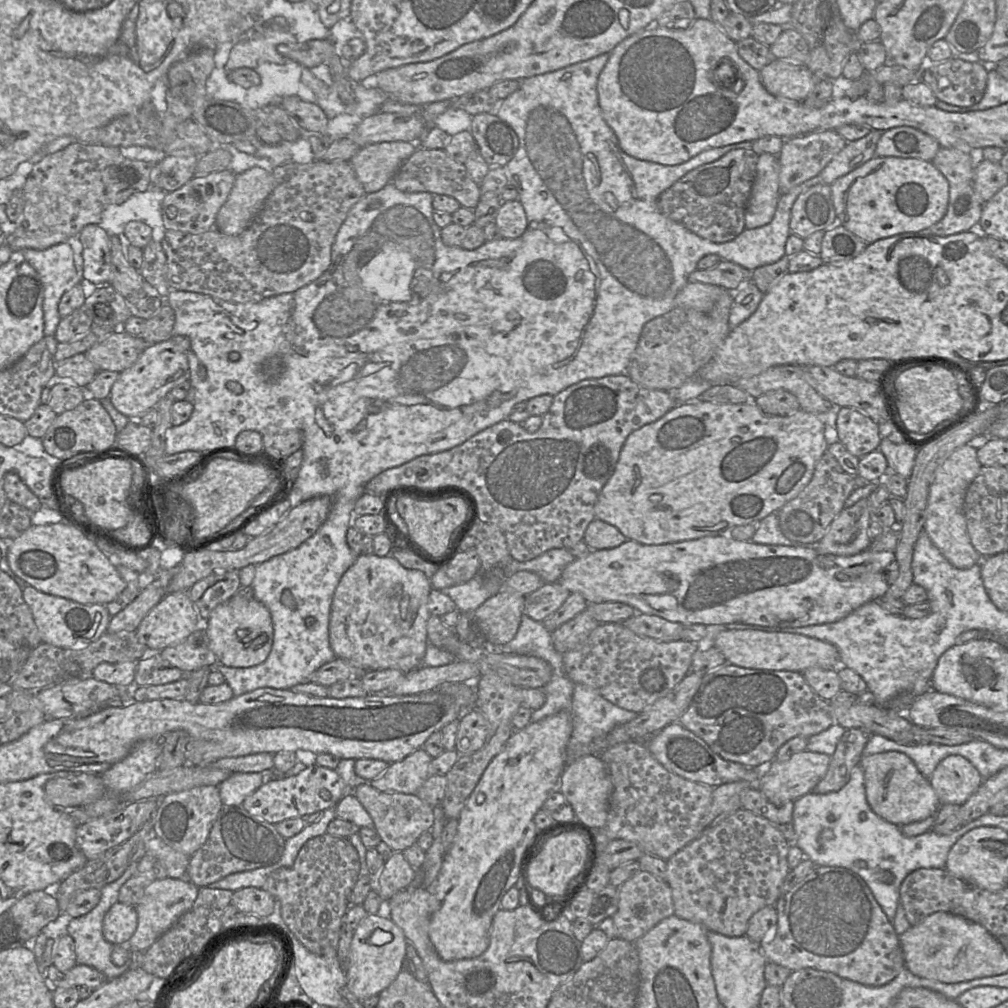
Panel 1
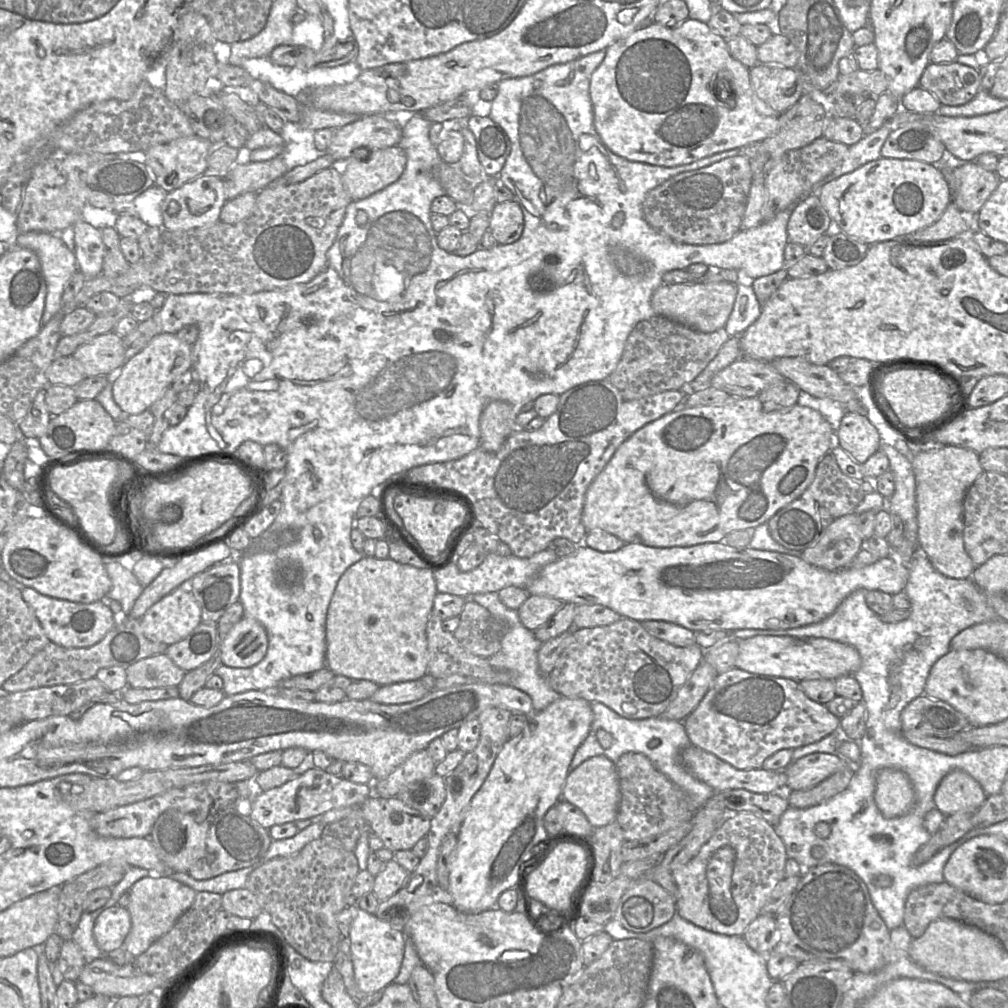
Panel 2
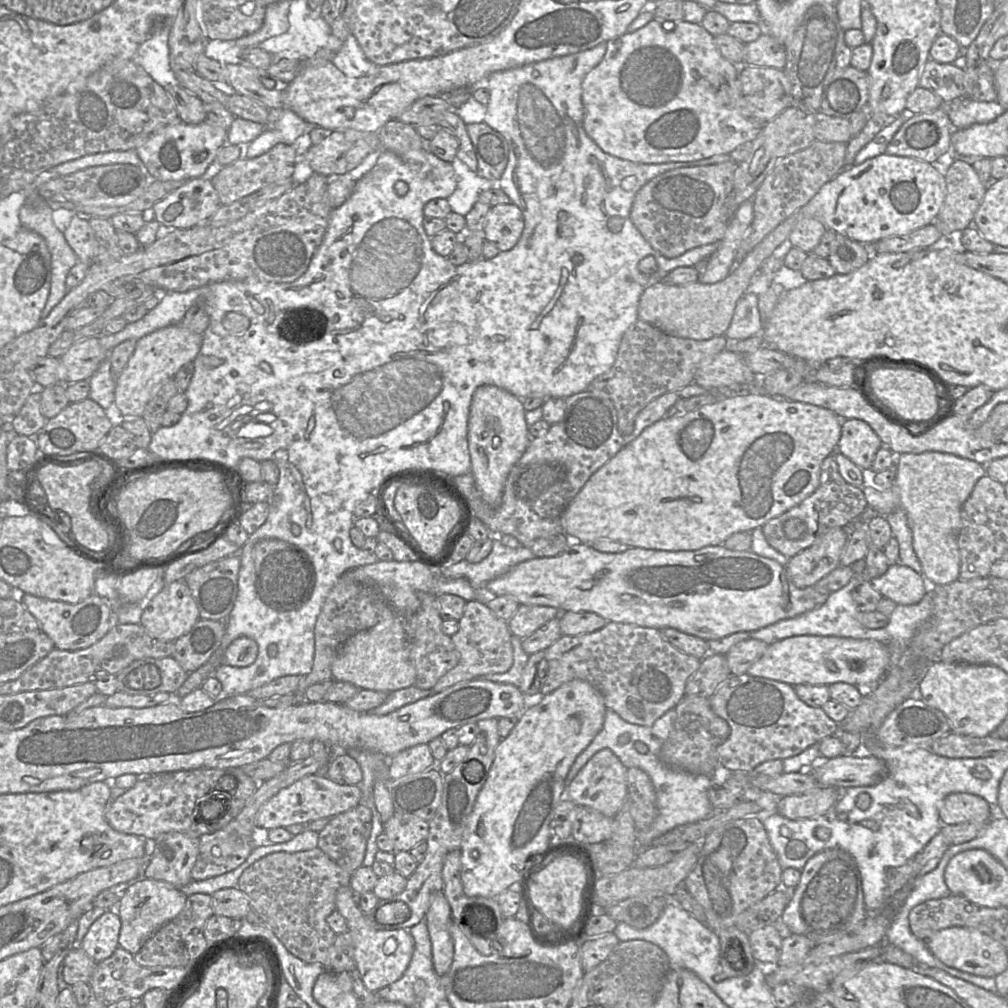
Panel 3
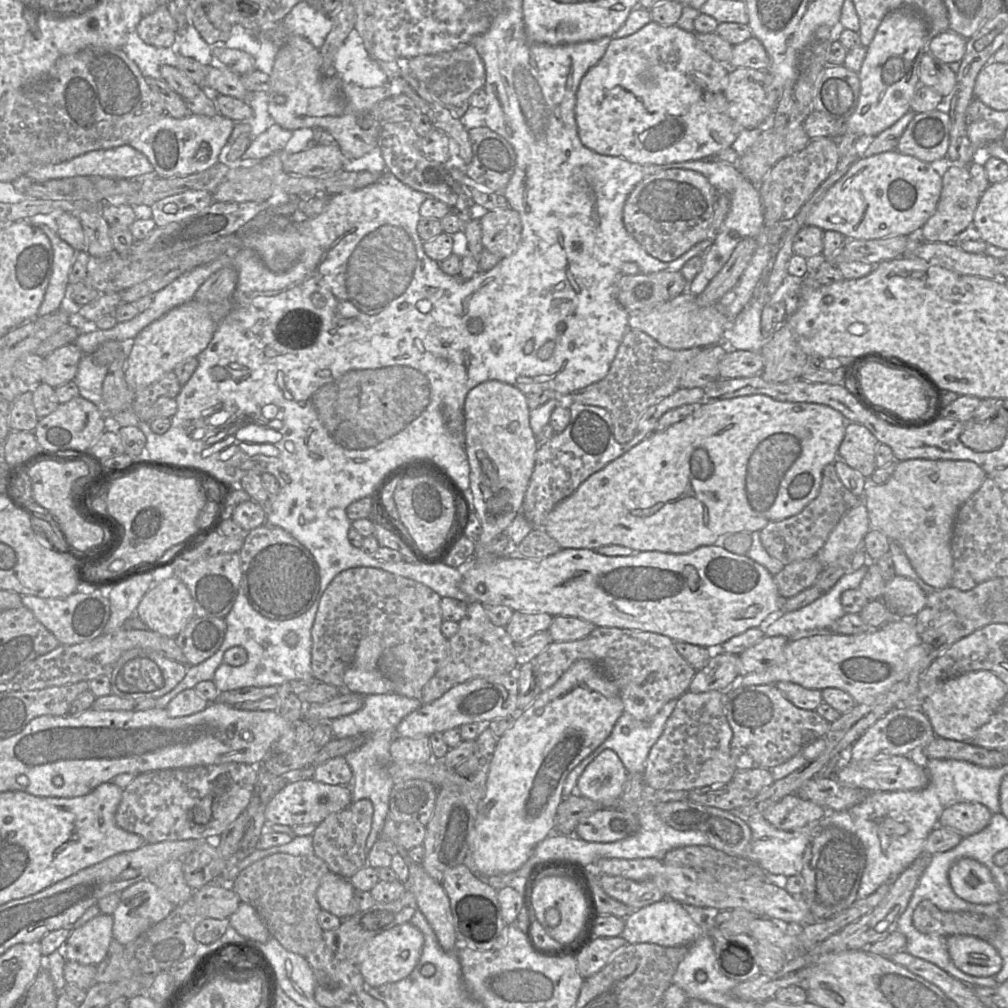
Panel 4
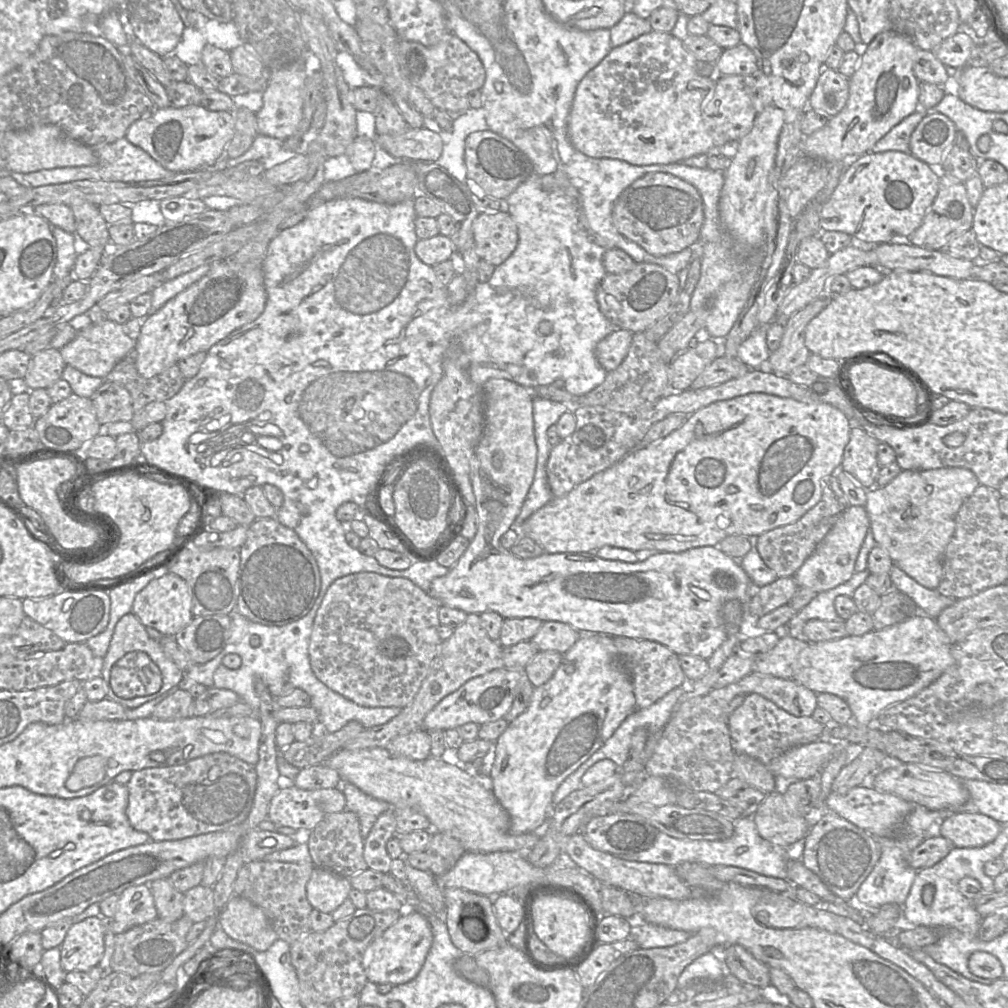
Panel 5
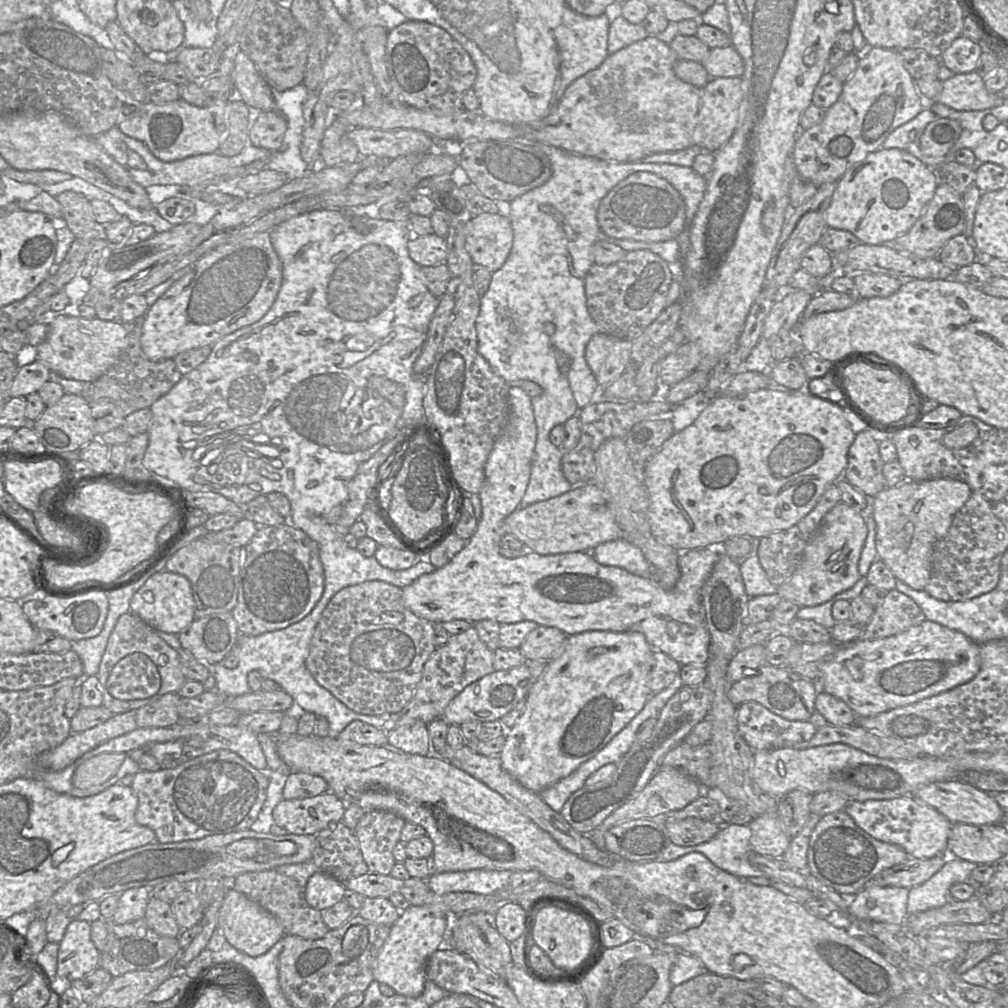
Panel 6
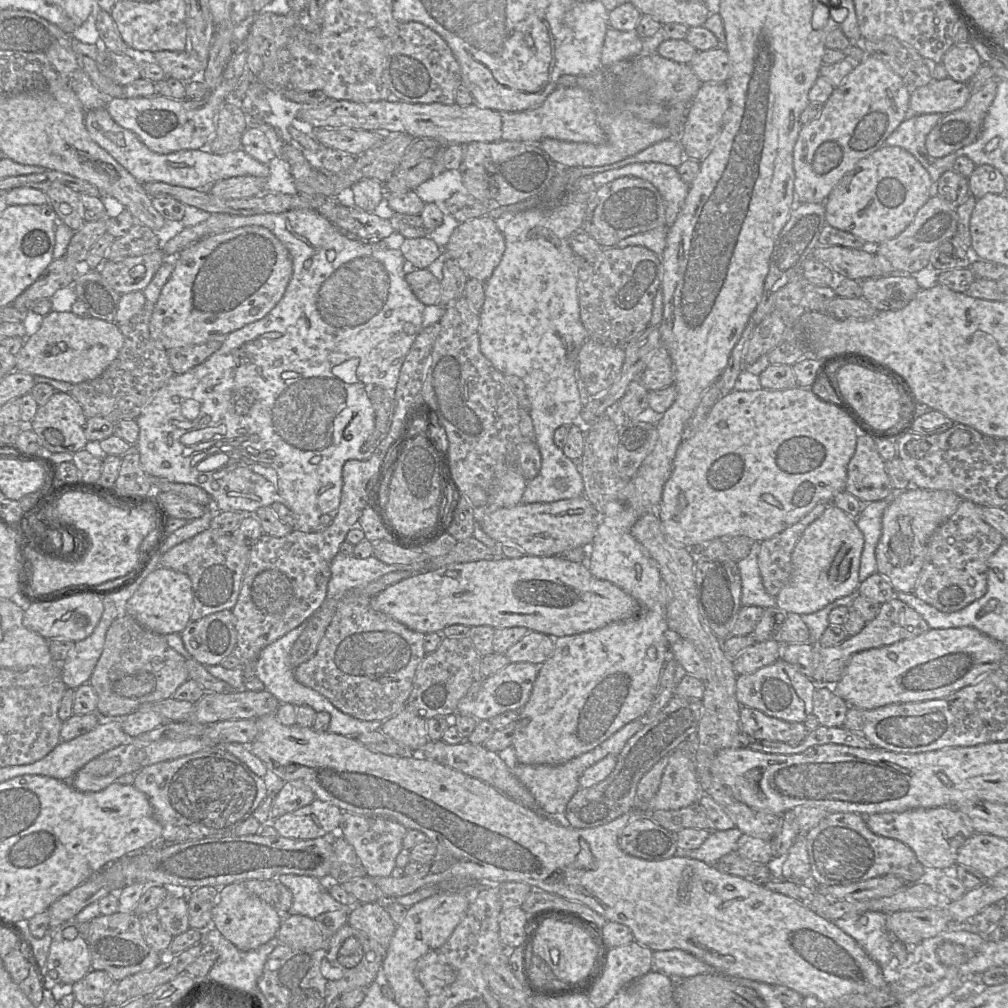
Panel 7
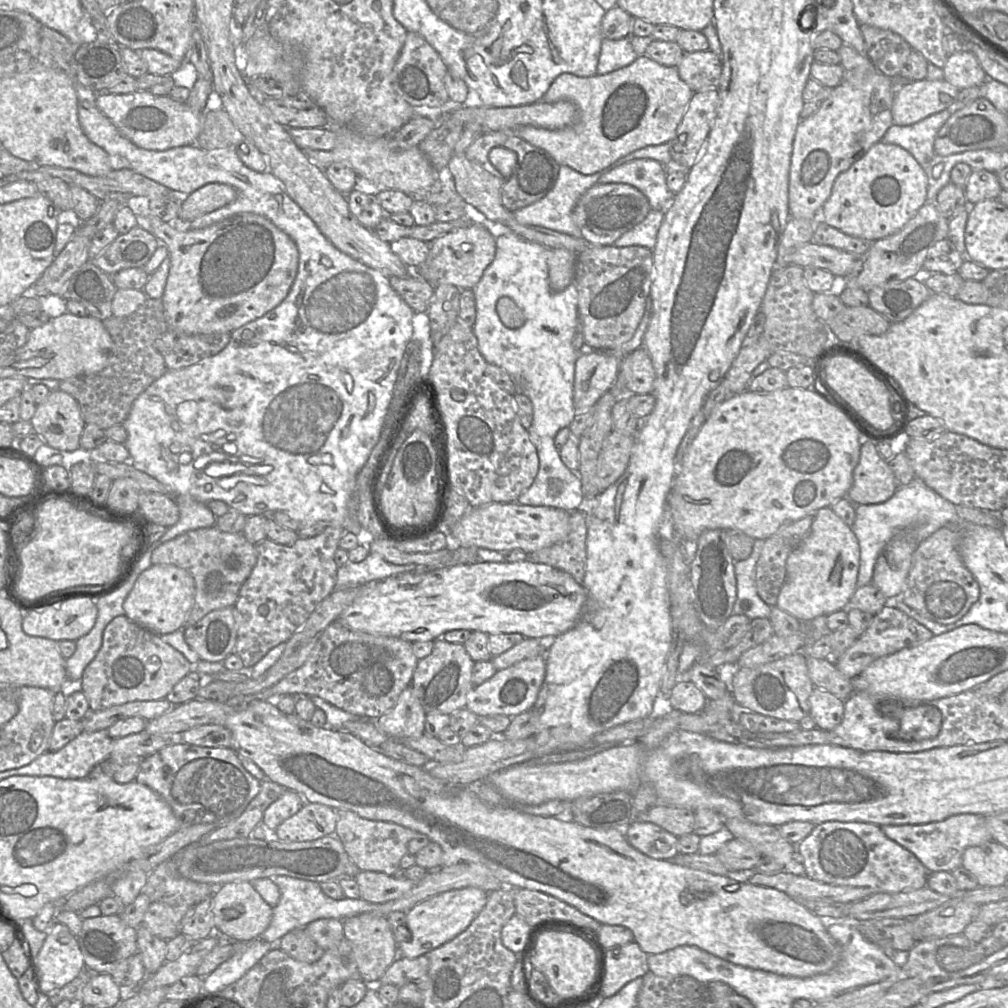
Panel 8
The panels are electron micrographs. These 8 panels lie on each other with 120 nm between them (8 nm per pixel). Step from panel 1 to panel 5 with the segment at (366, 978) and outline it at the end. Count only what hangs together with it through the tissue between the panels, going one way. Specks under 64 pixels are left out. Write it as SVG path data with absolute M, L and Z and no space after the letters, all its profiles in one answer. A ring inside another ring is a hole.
M315 867L307 883L306 894L314 909L331 914L349 898L351 889L349 878ZM405 910L400 918L380 936L375 938L363 956L363 967L368 981L394 986L405 984L420 972L433 942L433 932L428 920L421 913Z

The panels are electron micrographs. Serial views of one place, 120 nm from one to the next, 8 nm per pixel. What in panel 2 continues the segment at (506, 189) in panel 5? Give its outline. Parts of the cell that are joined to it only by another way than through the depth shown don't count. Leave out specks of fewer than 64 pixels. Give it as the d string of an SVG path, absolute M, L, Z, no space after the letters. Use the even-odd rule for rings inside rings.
M472 116L466 126L476 139L478 158L486 177L498 178L511 152L511 141L507 133L489 116Z

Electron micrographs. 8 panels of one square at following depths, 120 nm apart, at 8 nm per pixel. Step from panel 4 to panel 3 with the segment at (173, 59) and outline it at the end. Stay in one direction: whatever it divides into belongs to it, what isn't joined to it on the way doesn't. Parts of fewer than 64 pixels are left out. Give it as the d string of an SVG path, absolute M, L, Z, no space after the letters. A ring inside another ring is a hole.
M167 26L155 28L138 48L135 61L166 91L178 84L170 66L169 33Z

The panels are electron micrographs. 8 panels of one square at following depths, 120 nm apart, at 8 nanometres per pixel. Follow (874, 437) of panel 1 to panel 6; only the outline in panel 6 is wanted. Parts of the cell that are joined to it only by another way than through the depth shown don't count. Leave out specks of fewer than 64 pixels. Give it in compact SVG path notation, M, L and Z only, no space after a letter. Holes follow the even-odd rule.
M861 431L856 434L849 448L847 467L841 478L867 497L873 498L887 487L882 472L883 465L879 442L869 431Z

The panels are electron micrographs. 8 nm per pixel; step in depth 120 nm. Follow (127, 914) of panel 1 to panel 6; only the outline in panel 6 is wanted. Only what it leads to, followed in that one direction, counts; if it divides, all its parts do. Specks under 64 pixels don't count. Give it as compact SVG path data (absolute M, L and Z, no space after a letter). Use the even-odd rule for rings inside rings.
M73 920L59 943L57 976L62 983L69 983L90 974L99 963L100 951L91 939L91 923Z

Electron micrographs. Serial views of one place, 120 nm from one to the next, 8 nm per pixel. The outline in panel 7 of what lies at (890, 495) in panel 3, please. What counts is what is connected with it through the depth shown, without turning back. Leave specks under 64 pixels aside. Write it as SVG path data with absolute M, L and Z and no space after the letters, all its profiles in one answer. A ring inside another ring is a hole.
M909 487L896 492L889 499L888 506L882 515L882 531L875 549L877 571L883 575L896 592L913 593L923 567L928 542L935 530L948 520L957 510L962 498L946 490L928 490Z

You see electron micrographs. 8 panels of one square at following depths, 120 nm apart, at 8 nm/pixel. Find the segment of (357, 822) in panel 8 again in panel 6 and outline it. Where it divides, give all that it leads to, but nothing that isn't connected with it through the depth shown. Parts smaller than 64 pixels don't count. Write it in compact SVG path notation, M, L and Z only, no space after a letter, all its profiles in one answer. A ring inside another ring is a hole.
M369 810L358 821L354 833L358 839L363 859L368 866L368 873L389 875L396 861L393 849L400 841L405 819L387 810Z

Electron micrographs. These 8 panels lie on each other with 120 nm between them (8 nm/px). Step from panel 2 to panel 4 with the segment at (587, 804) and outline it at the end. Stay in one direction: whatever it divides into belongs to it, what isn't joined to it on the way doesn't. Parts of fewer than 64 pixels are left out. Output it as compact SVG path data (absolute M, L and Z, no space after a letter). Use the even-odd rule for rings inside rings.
M603 750L578 778L576 792L593 801L600 802L604 807L615 807L620 799L624 784L628 777L628 771L615 751Z

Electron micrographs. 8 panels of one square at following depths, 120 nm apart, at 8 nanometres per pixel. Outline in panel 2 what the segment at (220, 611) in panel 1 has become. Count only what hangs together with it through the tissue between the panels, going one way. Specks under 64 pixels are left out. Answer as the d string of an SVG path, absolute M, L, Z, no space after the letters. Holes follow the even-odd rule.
M243 617L227 633L221 644L222 664L247 668L259 663L267 653L268 636L261 623Z

